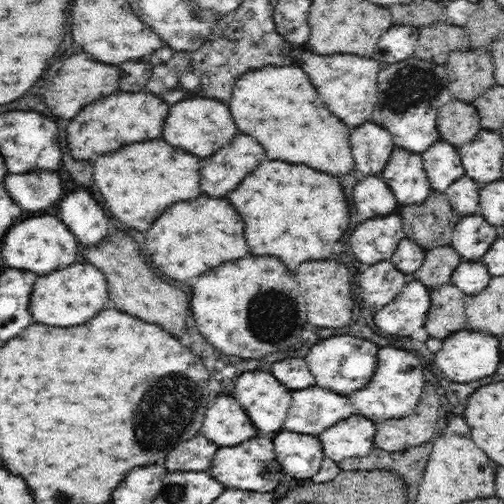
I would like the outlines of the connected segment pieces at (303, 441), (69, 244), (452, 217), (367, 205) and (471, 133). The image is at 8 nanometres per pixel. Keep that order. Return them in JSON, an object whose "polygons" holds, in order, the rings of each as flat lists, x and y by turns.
{"polygons":[[[284,428,280,434,274,434,273,445,276,446,276,460,282,470,292,478,311,478,321,467,324,460,322,444,316,436,296,434]],[[36,216,28,218,6,232,2,242,2,258,4,266,8,268,22,268,32,270,36,274,48,274,58,268,66,268,76,260,78,254,78,240,74,234,64,226,56,216]],[[432,190,424,202,408,206,403,205,400,208,402,208,402,212,400,212,402,214,402,226,408,240,416,242,426,252,435,246,451,244,454,227,461,218,452,208,445,192]],[[368,176,366,180,360,180,354,186,354,200,358,212,366,218,386,216,398,208,398,201,392,190,386,186,384,180,376,176]],[[453,98,438,110,437,127,440,139,455,146,470,142,481,129,480,115,472,103]]]}

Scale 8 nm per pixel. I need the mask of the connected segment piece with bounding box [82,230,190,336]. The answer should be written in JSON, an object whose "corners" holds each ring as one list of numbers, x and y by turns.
{"corners":[[114,230,114,234,108,234,108,238,104,242,100,242,98,246,84,246,82,254,86,256,86,260,90,264,98,266,98,270,102,270,106,274,110,300,114,302,114,306,118,310,138,316,146,322,156,322,174,336,184,334,186,314,190,310,186,294,180,288,176,292,176,288,172,284,160,280,156,274,152,274,148,270,146,262,142,260,138,244,126,232]]}

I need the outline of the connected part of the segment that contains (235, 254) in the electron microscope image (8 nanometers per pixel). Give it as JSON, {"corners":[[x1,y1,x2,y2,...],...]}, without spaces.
{"corners":[[206,194,170,206,148,230,146,242,154,264,176,280,198,278,226,260,238,260,248,254,242,216,226,198,210,198]]}

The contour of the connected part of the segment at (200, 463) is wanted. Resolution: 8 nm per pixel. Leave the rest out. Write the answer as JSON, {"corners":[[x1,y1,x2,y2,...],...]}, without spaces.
{"corners":[[196,436,180,446,176,446,166,460,167,472,176,470,208,471,218,446,204,436]]}

